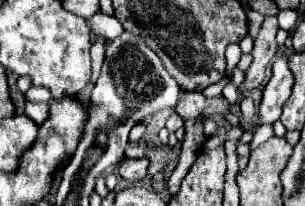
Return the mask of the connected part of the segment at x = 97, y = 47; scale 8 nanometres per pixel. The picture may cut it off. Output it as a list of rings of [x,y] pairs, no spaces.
[[[95,37],[95,43],[90,49],[90,56],[92,60],[92,76],[91,83],[95,83],[101,73],[101,67],[103,67],[103,55],[105,55],[105,47],[109,45],[109,39],[101,39],[101,37]]]

